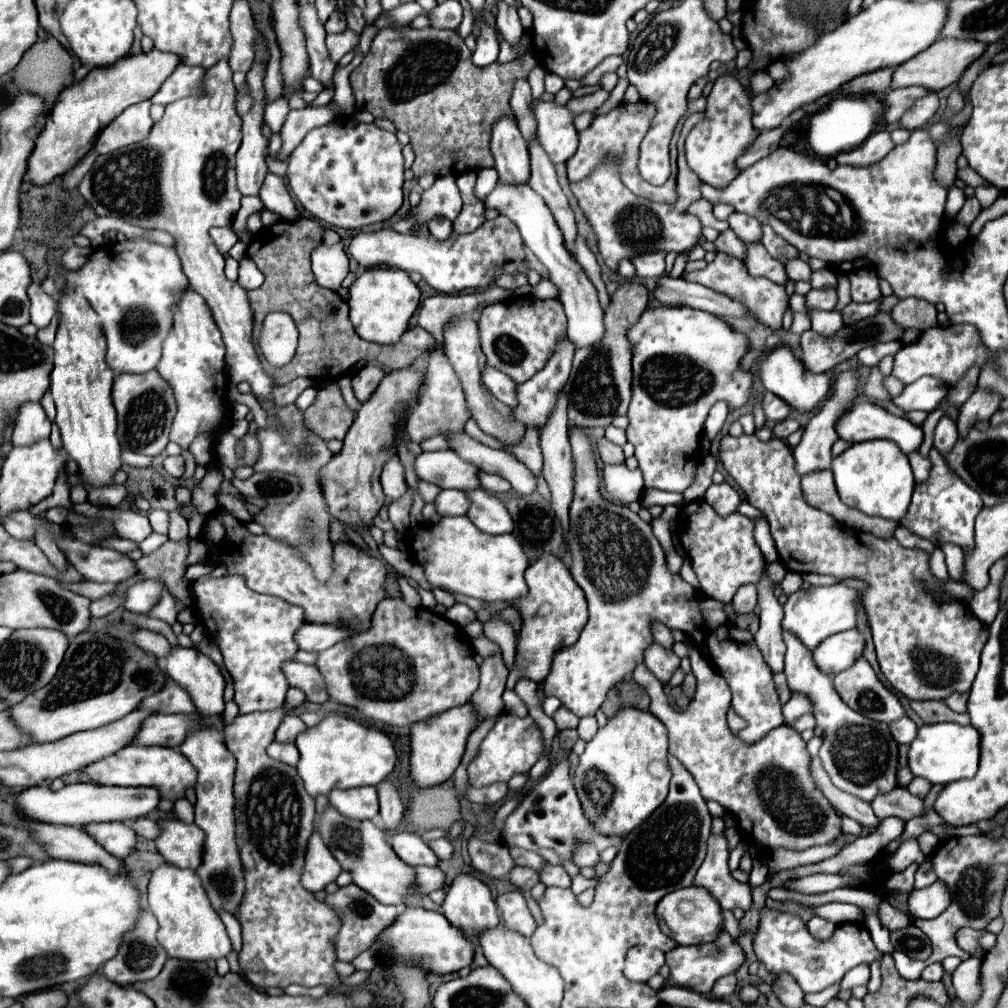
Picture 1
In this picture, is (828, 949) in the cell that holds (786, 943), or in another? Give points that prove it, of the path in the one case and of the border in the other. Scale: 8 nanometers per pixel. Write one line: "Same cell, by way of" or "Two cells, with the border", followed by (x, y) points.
Same cell, by way of (803, 948)

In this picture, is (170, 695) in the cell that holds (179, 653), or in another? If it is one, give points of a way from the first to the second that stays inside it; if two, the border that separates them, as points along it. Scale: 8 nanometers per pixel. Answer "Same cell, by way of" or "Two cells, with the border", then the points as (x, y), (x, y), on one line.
Two cells, with the border (169, 678), (175, 680), (183, 688), (186, 688), (194, 707), (197, 707), (197, 710), (200, 712), (200, 716)

